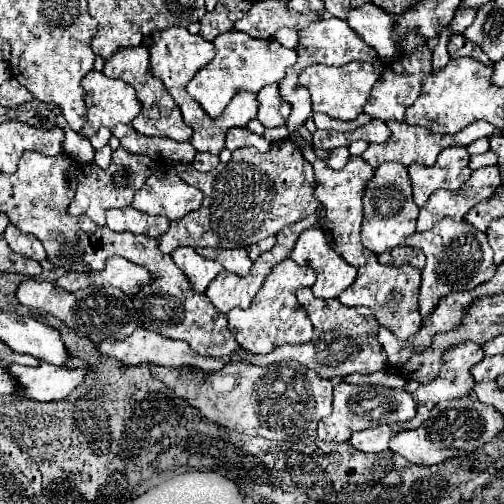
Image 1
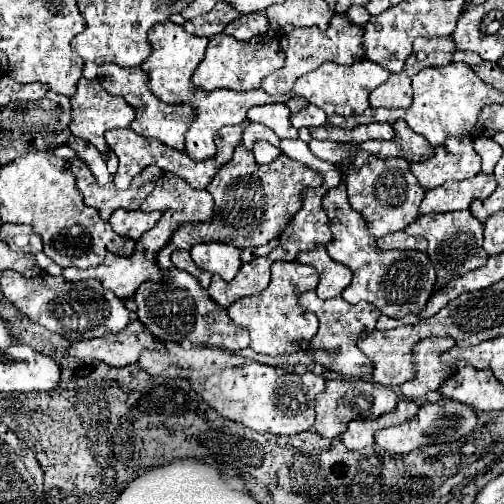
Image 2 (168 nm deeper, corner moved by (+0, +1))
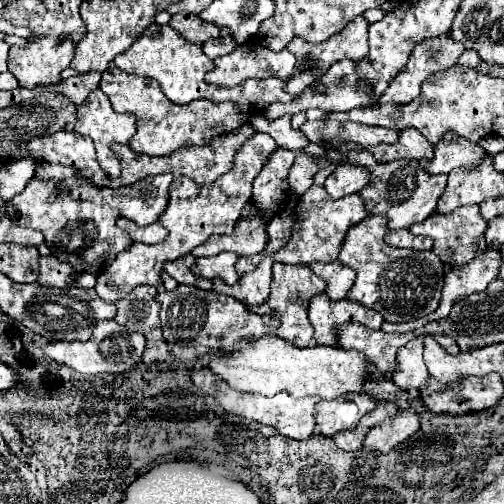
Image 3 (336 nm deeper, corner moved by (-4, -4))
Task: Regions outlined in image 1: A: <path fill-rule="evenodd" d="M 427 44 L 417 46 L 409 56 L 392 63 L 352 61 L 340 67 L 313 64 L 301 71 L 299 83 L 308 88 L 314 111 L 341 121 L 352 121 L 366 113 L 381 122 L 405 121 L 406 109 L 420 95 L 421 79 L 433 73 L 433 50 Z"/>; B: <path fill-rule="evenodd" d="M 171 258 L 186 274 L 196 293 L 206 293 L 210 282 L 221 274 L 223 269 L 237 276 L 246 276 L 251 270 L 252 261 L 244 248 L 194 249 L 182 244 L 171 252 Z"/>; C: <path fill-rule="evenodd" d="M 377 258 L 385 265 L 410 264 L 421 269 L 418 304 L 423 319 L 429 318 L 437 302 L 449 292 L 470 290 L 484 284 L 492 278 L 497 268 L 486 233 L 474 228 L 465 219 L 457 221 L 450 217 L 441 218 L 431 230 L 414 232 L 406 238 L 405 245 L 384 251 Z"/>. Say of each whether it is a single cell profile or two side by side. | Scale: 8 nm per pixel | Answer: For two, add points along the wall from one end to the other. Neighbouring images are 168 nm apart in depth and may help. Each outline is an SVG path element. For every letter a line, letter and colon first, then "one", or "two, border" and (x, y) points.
A: two, border (386, 63), (371, 87), (363, 106), (363, 112)
B: two, border (196, 249), (202, 256), (217, 261), (223, 268)
C: two, border (405, 245), (418, 248), (421, 251), (425, 257), (423, 269)

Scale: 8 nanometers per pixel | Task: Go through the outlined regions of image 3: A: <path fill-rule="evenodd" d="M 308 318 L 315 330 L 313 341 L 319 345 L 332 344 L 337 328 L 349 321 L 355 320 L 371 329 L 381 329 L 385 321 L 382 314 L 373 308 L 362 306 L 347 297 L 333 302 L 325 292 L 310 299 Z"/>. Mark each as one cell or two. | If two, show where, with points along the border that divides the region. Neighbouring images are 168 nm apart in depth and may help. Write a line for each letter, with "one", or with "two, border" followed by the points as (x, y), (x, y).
A: one

